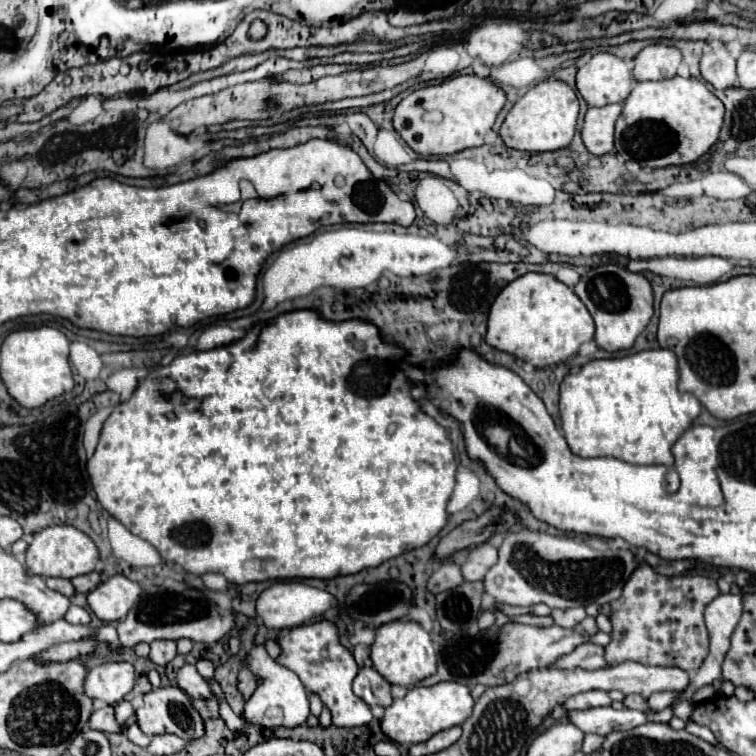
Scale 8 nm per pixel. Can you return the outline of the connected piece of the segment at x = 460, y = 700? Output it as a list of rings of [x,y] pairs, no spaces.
[[[439,682],[433,686],[413,686],[403,698],[393,700],[393,704],[385,710],[381,720],[383,734],[403,746],[427,742],[433,734],[447,730],[451,726],[463,724],[473,712],[475,700],[471,696],[469,686],[459,682]]]

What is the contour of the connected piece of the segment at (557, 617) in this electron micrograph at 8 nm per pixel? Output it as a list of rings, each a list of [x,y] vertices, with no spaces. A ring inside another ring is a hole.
[[[565,608],[565,610],[553,610],[553,620],[555,624],[563,626],[563,628],[573,628],[579,624],[579,620],[583,620],[587,614],[585,614],[585,608]]]

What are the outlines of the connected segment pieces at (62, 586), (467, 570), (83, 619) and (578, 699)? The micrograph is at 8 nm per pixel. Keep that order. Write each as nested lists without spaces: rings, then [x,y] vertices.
[[[47,578],[45,582],[47,582],[47,586],[49,586],[51,590],[61,592],[61,594],[65,594],[65,596],[69,596],[69,598],[75,594],[75,588],[73,588],[71,582],[65,580],[65,578]]]
[[[483,544],[475,550],[471,550],[467,562],[461,566],[463,578],[467,582],[475,582],[475,580],[483,580],[483,576],[487,574],[487,568],[491,568],[497,560],[497,548],[491,544]]]
[[[71,606],[65,614],[65,620],[71,624],[89,624],[91,622],[91,612],[81,608],[81,606]]]
[[[591,690],[591,692],[571,696],[569,700],[565,700],[563,706],[567,710],[587,710],[587,708],[595,708],[595,706],[611,706],[611,698],[603,690]]]

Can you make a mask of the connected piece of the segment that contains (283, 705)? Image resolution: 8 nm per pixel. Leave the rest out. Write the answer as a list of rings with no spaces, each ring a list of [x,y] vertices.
[[[253,646],[249,650],[249,654],[245,656],[243,664],[255,672],[257,676],[263,678],[263,684],[253,692],[253,696],[245,702],[243,708],[243,722],[245,724],[255,724],[255,726],[263,726],[263,728],[295,728],[305,724],[307,716],[309,716],[309,700],[307,700],[307,692],[301,684],[301,680],[287,668],[283,668],[281,664],[277,664],[263,646]]]

